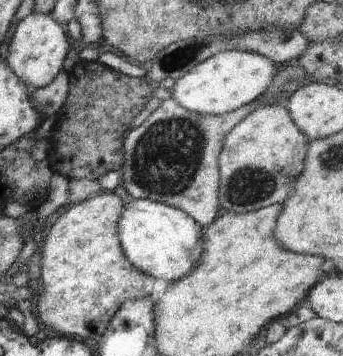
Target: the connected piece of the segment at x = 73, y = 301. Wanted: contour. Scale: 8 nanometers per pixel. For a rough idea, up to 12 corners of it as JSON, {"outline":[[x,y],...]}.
{"outline":[[103,192],[70,205],[40,254],[38,319],[104,334],[156,280],[130,265]]}

